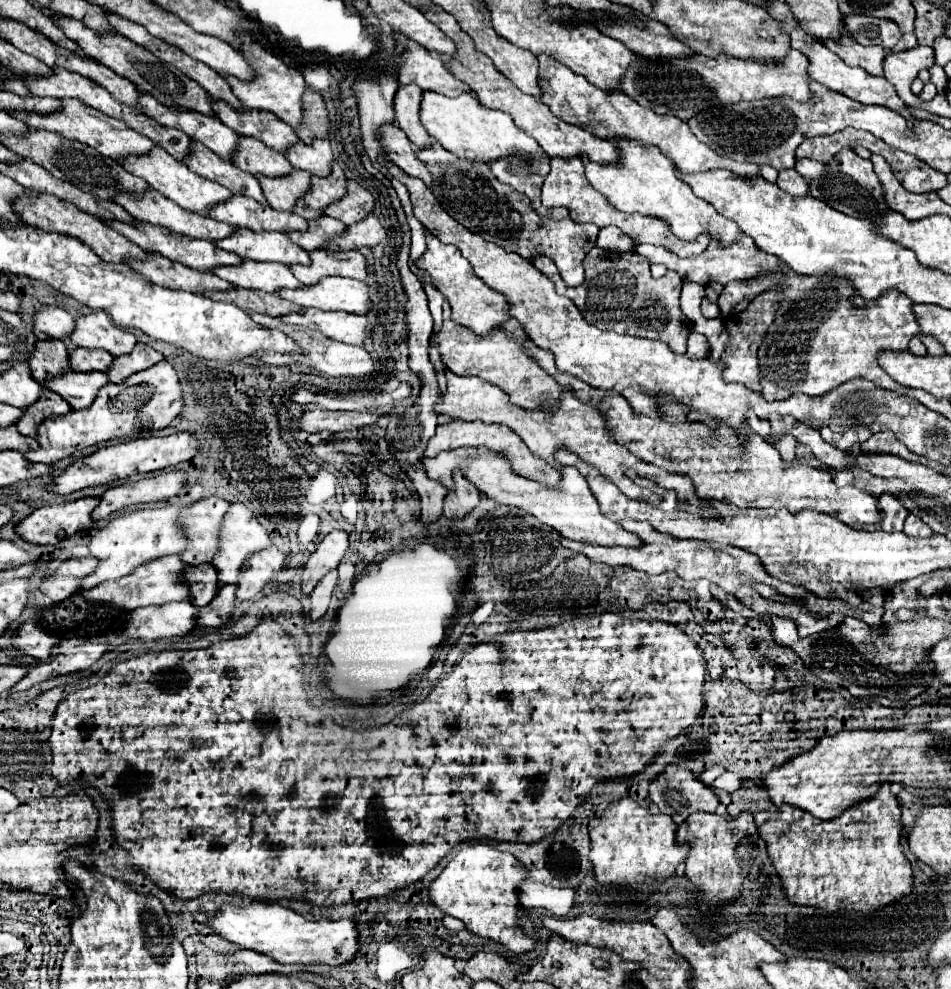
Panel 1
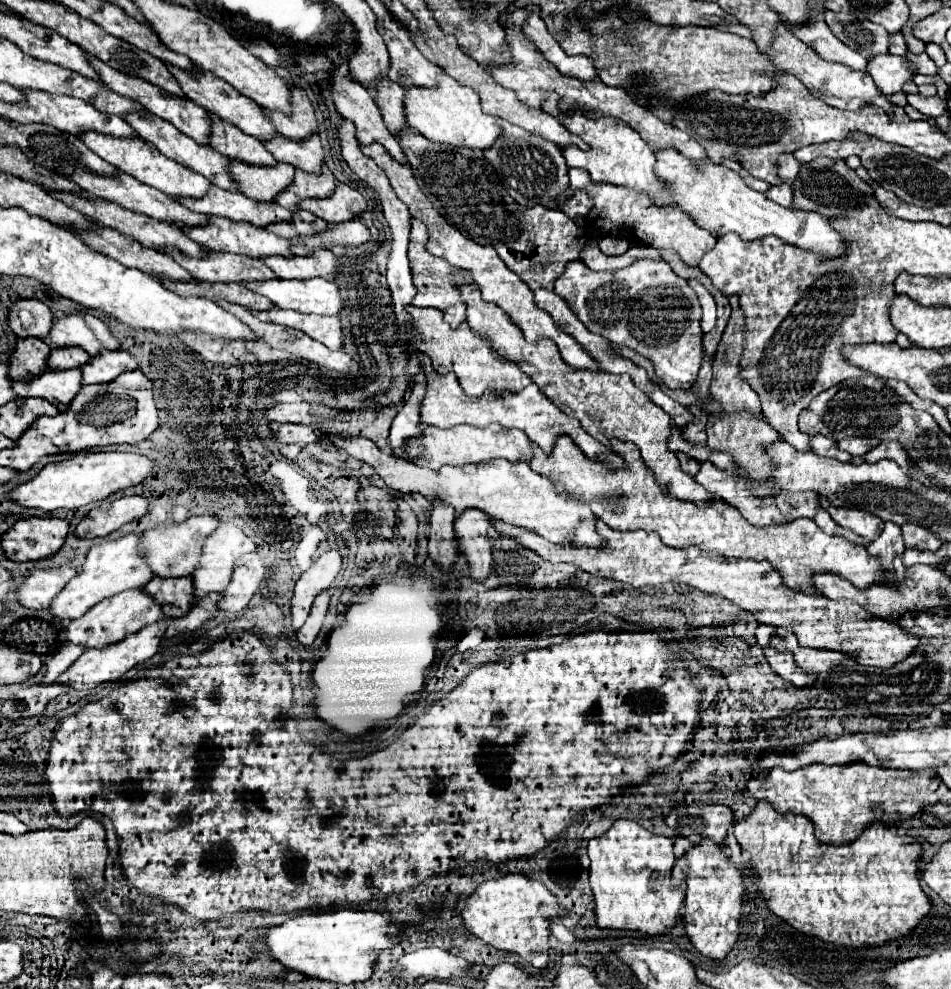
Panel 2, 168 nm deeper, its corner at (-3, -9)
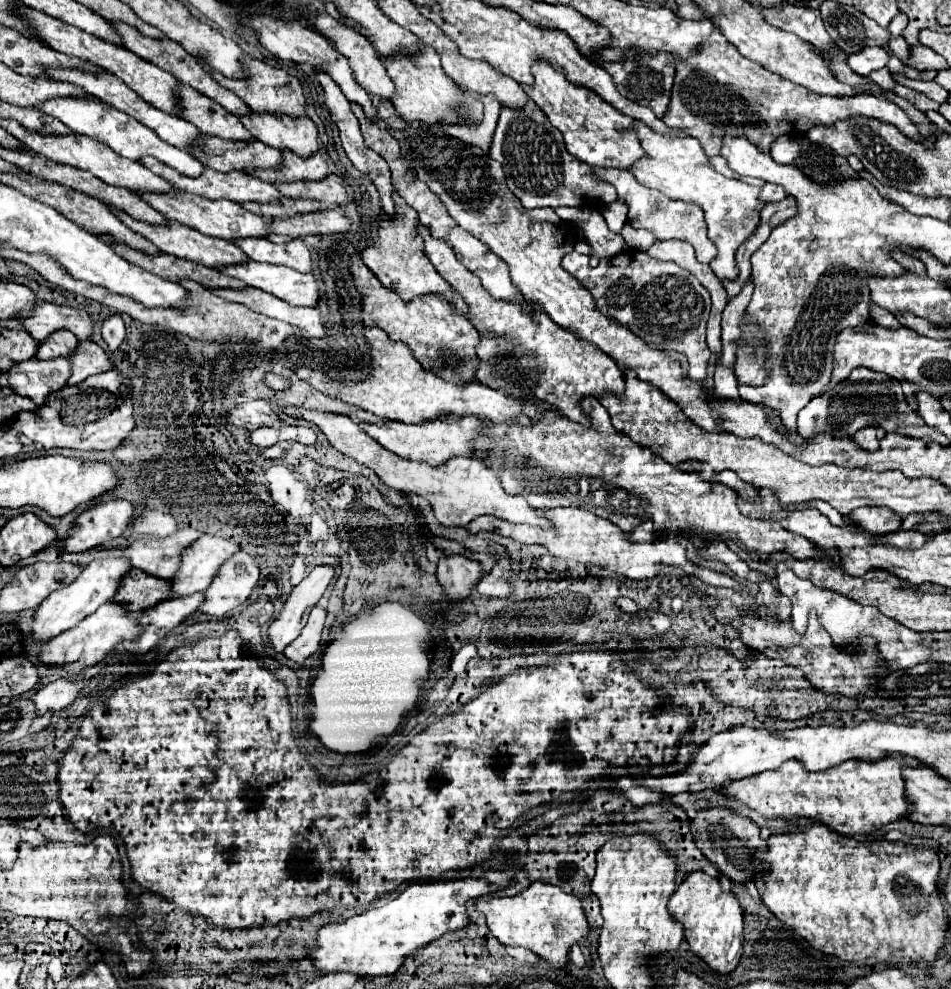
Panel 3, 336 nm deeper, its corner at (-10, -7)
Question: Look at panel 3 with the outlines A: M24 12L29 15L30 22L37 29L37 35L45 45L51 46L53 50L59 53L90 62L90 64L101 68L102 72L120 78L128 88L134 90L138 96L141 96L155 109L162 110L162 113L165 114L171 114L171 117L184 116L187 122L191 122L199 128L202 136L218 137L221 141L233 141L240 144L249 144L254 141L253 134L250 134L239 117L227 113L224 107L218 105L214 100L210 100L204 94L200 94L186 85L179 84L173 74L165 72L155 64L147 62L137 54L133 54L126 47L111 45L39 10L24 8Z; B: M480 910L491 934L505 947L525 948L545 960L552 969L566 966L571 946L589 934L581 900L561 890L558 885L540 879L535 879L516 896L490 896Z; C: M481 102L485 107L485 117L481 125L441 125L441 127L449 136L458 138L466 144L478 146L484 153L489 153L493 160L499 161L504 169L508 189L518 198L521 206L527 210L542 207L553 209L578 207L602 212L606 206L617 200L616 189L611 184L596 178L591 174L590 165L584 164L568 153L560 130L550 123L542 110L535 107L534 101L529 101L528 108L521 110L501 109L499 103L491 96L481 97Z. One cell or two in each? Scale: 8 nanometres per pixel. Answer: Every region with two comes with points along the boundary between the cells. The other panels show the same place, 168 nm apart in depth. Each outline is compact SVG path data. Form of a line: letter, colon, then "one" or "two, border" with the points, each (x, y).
A: two, border (179, 84), (178, 89), (184, 115)
B: one
C: two, border (501, 109), (491, 136), (489, 152)

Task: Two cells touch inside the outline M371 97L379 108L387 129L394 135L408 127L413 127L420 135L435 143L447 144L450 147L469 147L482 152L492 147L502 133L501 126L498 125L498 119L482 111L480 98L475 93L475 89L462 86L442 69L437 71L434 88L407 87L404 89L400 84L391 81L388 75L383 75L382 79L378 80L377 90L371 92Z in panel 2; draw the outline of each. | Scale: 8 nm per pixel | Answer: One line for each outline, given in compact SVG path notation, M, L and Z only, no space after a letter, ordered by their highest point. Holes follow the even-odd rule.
M442 69L437 71L434 88L407 87L405 92L403 107L408 127L415 128L420 135L435 143L482 152L492 147L502 133L498 119L482 111L475 89L462 86Z
M388 75L378 80L377 90L371 92L371 97L381 112L387 129L396 135L408 128L406 112L403 107L405 89L391 81Z

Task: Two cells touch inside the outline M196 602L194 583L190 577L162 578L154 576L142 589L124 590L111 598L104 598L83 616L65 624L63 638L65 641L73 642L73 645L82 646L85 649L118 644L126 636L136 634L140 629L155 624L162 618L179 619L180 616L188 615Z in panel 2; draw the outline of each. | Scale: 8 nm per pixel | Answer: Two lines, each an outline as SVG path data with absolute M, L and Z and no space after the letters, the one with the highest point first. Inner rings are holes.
M154 576L142 587L143 593L154 597L162 605L164 618L179 619L190 613L194 603L194 583L190 577L162 578Z
M142 589L124 590L111 598L104 598L83 616L65 624L63 638L85 649L103 648L110 644L118 644L126 636L136 634L140 629L155 624L162 618L164 618L162 605L159 605L154 597L143 593Z

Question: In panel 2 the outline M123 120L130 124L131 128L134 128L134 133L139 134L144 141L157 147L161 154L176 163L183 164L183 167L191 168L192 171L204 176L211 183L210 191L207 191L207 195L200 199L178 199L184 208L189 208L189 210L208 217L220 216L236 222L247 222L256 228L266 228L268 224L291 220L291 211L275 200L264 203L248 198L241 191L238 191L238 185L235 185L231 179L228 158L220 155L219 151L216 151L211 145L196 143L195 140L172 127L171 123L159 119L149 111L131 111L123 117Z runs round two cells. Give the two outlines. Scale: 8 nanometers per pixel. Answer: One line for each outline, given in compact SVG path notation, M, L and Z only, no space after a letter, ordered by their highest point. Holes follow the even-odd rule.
M131 111L127 113L123 120L134 128L134 133L139 134L144 141L157 147L157 150L167 156L174 162L183 164L183 167L191 168L192 171L204 176L215 187L223 188L227 191L238 191L238 185L231 179L230 165L228 158L220 155L211 145L203 145L196 143L195 140L183 134L183 132L172 127L171 123L166 120L159 119L152 115L149 111Z
M211 183L210 191L200 199L180 198L179 203L198 214L224 217L236 222L247 222L256 228L291 220L291 211L275 200L264 203L248 198L241 191L227 191Z

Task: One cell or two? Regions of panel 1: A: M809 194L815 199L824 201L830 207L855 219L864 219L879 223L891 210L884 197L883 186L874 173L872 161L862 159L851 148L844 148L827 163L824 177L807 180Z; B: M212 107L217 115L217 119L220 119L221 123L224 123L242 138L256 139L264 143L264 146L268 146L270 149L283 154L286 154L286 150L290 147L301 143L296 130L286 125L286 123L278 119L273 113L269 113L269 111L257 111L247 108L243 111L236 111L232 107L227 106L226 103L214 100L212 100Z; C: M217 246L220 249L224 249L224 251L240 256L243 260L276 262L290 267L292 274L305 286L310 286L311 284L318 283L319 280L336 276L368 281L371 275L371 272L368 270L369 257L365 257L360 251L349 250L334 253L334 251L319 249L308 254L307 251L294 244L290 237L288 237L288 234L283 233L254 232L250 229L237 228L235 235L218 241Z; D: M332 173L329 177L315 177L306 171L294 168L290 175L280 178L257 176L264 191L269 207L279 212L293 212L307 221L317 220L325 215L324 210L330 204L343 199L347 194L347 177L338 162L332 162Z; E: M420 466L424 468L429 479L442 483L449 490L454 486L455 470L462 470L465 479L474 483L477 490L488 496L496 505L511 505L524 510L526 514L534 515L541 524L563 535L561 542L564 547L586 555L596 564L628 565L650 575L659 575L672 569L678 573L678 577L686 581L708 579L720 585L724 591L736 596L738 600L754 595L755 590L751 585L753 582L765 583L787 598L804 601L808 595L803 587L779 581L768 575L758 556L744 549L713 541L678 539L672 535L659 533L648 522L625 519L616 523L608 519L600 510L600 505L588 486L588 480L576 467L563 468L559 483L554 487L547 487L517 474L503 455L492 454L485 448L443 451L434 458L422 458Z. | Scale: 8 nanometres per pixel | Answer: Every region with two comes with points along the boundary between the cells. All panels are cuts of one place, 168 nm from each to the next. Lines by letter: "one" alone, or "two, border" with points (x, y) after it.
A: one
B: one
C: two, border (309, 254), (309, 263), (306, 265), (293, 264), (290, 267)
D: two, border (312, 176), (309, 190), (295, 203), (293, 212)
E: two, border (621, 522), (625, 528), (637, 535), (641, 542), (638, 547), (606, 546), (563, 538)

